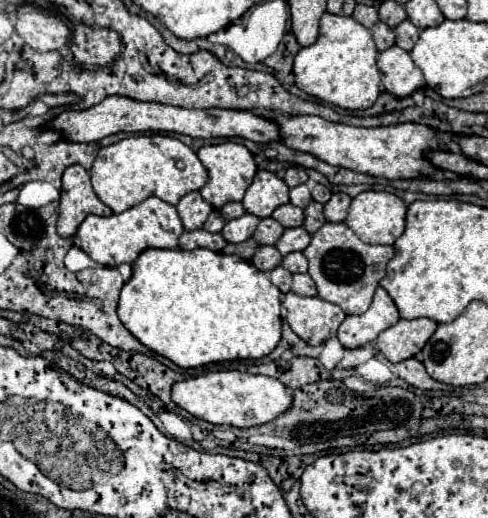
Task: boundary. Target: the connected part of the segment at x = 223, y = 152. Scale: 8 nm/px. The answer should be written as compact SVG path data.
M235 142L203 146L197 154L199 154L199 160L203 162L203 166L209 172L209 180L201 188L201 196L213 208L221 208L227 202L241 202L245 190L251 186L251 182L253 182L258 171L258 167L255 166L254 155L243 144L235 144Z

